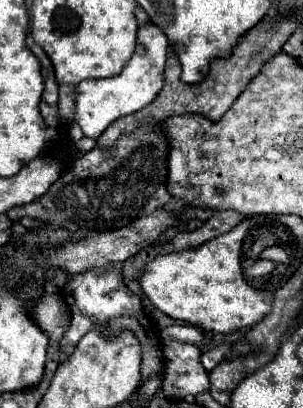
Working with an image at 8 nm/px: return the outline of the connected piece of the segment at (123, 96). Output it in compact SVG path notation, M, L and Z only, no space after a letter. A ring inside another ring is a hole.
M152 23L142 25L138 29L136 51L132 59L124 65L122 73L108 79L88 79L76 87L76 123L82 127L82 133L86 137L98 139L112 121L124 115L132 115L144 109L148 103L152 103L162 89L166 59L168 59L166 35Z

